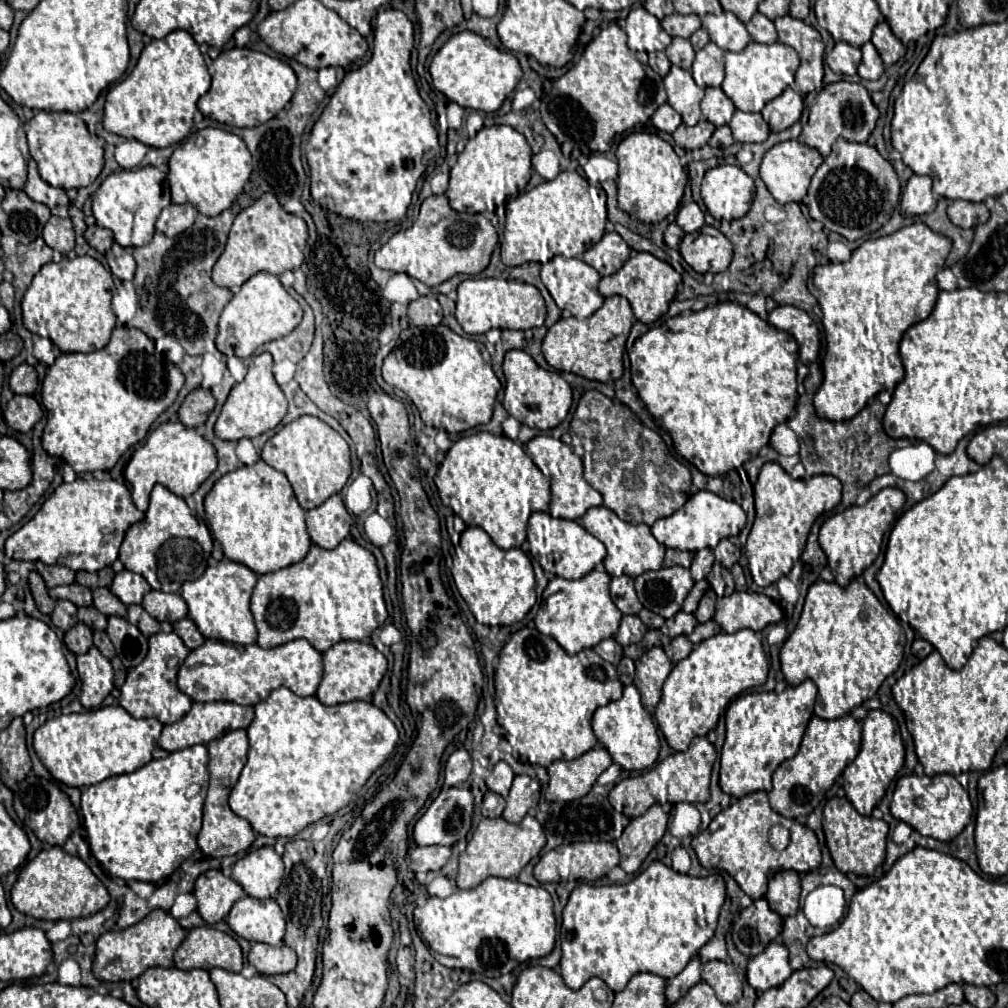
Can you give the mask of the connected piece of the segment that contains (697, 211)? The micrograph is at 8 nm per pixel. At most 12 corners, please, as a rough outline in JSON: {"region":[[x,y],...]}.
{"region":[[692,201],[682,205],[676,225],[684,233],[704,227],[704,213]]}

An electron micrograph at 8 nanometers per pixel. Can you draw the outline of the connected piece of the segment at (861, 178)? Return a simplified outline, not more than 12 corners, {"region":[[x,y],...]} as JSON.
{"region":[[838,139],[804,203],[826,231],[856,241],[900,199],[894,167]]}

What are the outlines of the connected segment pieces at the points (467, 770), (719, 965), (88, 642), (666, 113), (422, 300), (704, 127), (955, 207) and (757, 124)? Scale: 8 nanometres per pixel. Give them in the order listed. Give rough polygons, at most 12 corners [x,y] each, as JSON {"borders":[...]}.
{"borders":[[[456,749],[444,767],[446,785],[454,787],[472,773],[470,753]],[[708,961],[702,979],[728,1005],[742,997],[732,963]],[[76,623],[64,645],[74,655],[92,647],[92,629]],[[664,103],[652,115],[658,131],[672,133],[680,123],[680,115]],[[434,295],[408,305],[408,317],[418,327],[436,327],[442,307]],[[706,119],[698,125],[680,125],[672,139],[686,151],[708,145],[714,125]],[[952,201],[948,217],[962,229],[988,221],[984,203]],[[736,111],[728,127],[738,143],[762,143],[770,133],[760,113]]]}

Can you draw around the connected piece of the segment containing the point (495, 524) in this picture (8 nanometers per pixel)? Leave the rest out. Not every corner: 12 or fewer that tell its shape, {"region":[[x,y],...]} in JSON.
{"region":[[492,433],[458,439],[440,499],[500,549],[548,511],[550,481]]}

